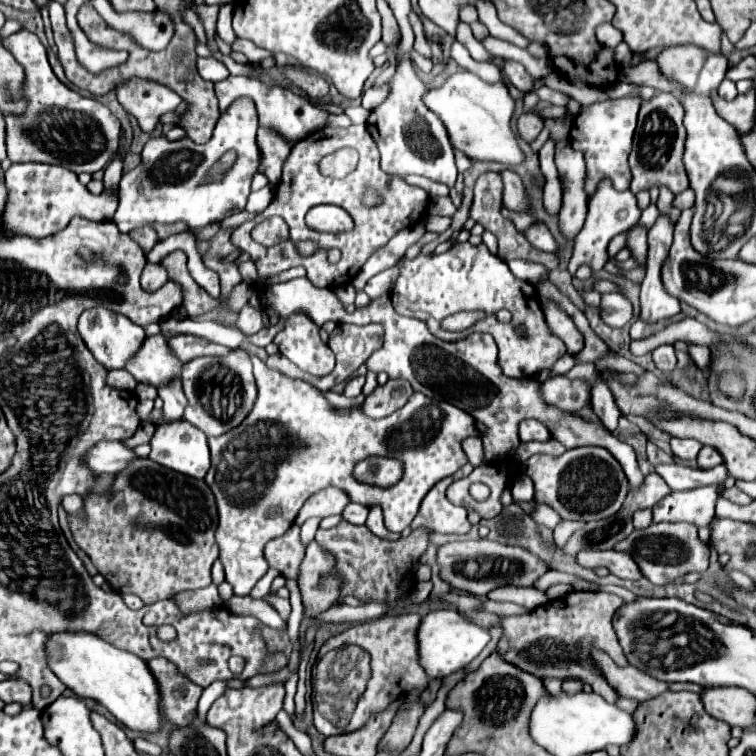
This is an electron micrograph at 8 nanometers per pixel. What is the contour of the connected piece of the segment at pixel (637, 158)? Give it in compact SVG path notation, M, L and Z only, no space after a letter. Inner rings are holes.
M656 94L652 100L644 102L640 106L638 114L638 126L632 142L632 152L628 156L630 172L632 172L632 184L630 190L634 194L642 190L650 190L652 186L660 188L666 186L674 194L688 188L688 176L684 168L684 142L686 142L686 130L682 124L684 110L682 104L674 94Z

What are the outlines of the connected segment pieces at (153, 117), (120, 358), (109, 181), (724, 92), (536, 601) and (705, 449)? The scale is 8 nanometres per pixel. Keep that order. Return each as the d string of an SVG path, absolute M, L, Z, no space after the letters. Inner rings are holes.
M138 78L118 86L116 96L122 108L138 120L140 130L146 134L152 134L160 124L160 118L182 102L178 94L170 92L170 88Z
M106 308L84 310L78 320L78 332L80 332L80 338L84 340L84 344L88 346L88 350L92 352L92 356L108 370L124 370L126 364L136 356L136 352L140 350L140 346L146 338L144 328L130 322L130 318L110 312Z
M114 158L110 162L110 166L104 170L104 190L114 192L118 182L120 182L120 178L122 178L122 160Z
M724 78L722 84L718 86L718 96L724 98L724 100L734 100L734 98L738 96L738 92L736 92L736 84L730 82L728 78Z
M502 586L502 590L492 590L488 594L490 600L496 602L514 602L518 606L524 606L528 610L534 610L542 604L546 604L546 594L536 588L520 588L520 586Z
M702 446L702 450L700 450L700 454L698 454L696 460L698 460L700 468L710 468L710 466L724 464L722 454L716 448L712 448L712 446Z

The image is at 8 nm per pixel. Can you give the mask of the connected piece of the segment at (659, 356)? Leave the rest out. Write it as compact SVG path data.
M666 344L666 346L658 346L654 352L652 352L652 358L654 358L654 364L660 372L664 372L668 378L674 374L676 370L676 354L674 354L674 346Z

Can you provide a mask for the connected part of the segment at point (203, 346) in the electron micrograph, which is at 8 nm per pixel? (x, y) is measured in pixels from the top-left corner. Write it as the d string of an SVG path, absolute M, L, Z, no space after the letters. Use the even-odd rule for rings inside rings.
M176 334L168 338L168 342L170 342L170 348L174 348L174 354L182 362L190 362L200 356L228 356L232 352L232 348L228 346L220 346L192 334Z

